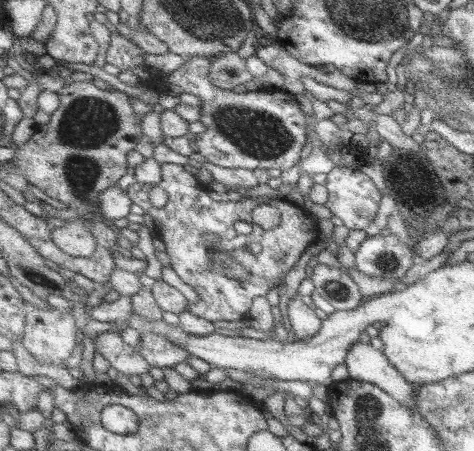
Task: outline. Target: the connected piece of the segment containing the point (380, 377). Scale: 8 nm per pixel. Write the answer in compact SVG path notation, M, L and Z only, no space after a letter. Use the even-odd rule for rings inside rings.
M357 342L350 346L345 362L350 379L368 382L382 389L399 406L407 408L413 414L415 387L408 382L381 350L371 344Z

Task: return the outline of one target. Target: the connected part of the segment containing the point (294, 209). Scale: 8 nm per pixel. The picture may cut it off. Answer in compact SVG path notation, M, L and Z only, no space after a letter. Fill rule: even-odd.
M162 164L160 170L162 181L157 186L167 194L164 208L152 207L148 200L148 185L141 186L136 182L128 188L127 194L133 204L140 206L160 224L157 236L166 246L164 253L170 258L169 268L199 295L198 303L189 302L187 311L212 322L248 319L253 300L266 296L272 288L281 284L305 250L319 238L317 219L304 208L287 200L259 197L243 199L241 202L226 199L216 202L208 196L208 189L196 176L184 170L184 166ZM262 204L268 204L280 211L280 222L274 228L264 230L252 224L251 212ZM236 220L244 220L253 225L253 231L249 235L236 233ZM204 233L217 234L219 240L215 244L208 244L204 242Z

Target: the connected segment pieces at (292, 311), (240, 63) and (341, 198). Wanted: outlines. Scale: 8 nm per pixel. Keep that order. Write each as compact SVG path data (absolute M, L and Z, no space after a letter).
M296 295L288 301L288 320L290 328L298 341L310 338L320 330L322 320L308 307L300 296Z
M236 52L211 58L207 77L214 86L224 90L232 90L238 84L244 84L252 78L245 67L245 59L239 57Z
M356 167L351 170L336 170L336 182L330 182L330 194L325 207L333 216L338 216L349 230L365 230L374 220L378 212L381 193L364 172L356 172Z

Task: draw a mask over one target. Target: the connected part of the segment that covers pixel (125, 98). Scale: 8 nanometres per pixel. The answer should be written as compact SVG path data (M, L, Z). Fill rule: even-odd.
M80 81L80 82L72 82L68 85L64 85L62 89L58 92L59 94L59 107L54 112L54 115L50 115L50 123L48 126L46 125L36 125L35 132L32 136L30 136L30 140L25 144L20 146L15 146L15 155L14 158L9 162L10 164L14 164L14 168L20 171L20 176L22 178L26 178L26 182L29 182L30 185L36 186L45 192L48 195L48 198L54 198L54 200L58 200L60 204L64 204L66 206L66 210L73 210L80 214L84 214L84 216L88 216L88 214L96 214L97 218L100 218L98 211L98 198L100 198L100 194L107 190L109 187L115 186L116 182L127 174L127 158L128 153L135 150L137 143L143 137L142 128L141 128L141 120L136 118L136 114L133 111L132 103L130 97L117 89L100 89L96 87L91 81Z

